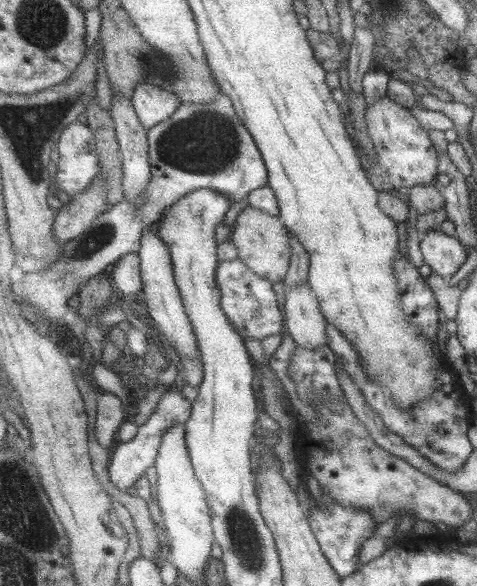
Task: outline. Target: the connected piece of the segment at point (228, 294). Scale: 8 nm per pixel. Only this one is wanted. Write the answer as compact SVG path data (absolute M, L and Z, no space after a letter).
M241 259L220 262L217 277L219 290L222 292L223 310L243 338L260 341L283 332L283 314L279 310L272 280L263 278Z

